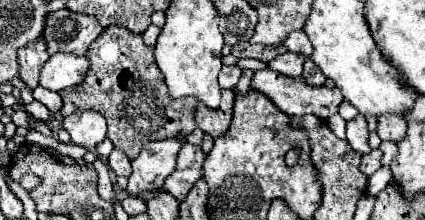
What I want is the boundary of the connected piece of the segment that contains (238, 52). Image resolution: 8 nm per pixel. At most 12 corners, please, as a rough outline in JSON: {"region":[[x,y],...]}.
{"region":[[249,42],[233,46],[237,58],[257,58],[269,62],[277,54],[288,50],[263,50],[263,46],[251,46]]}

